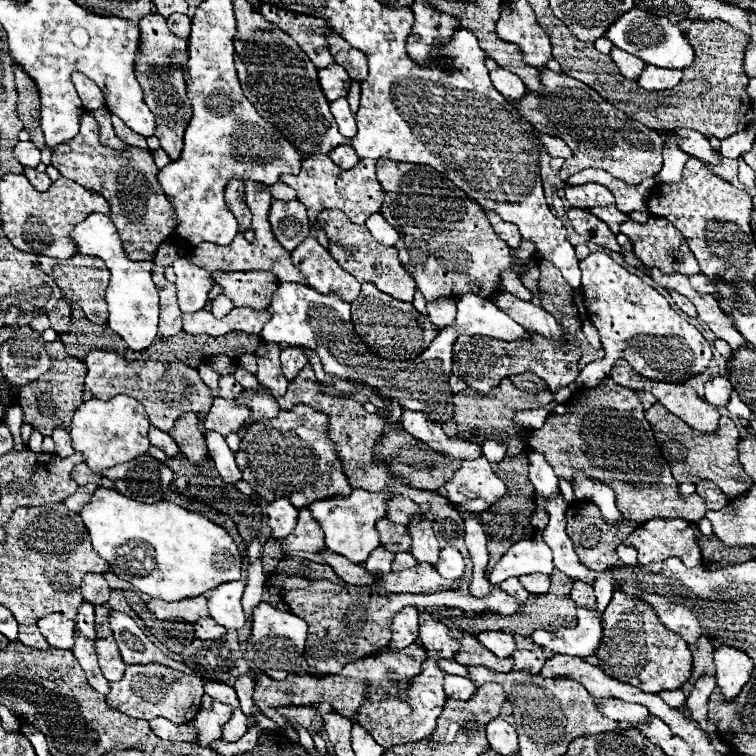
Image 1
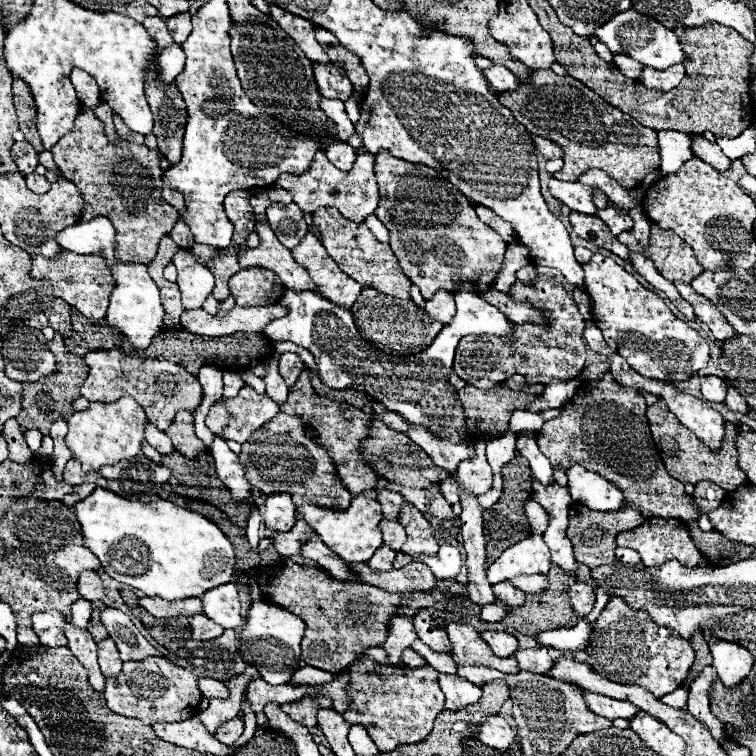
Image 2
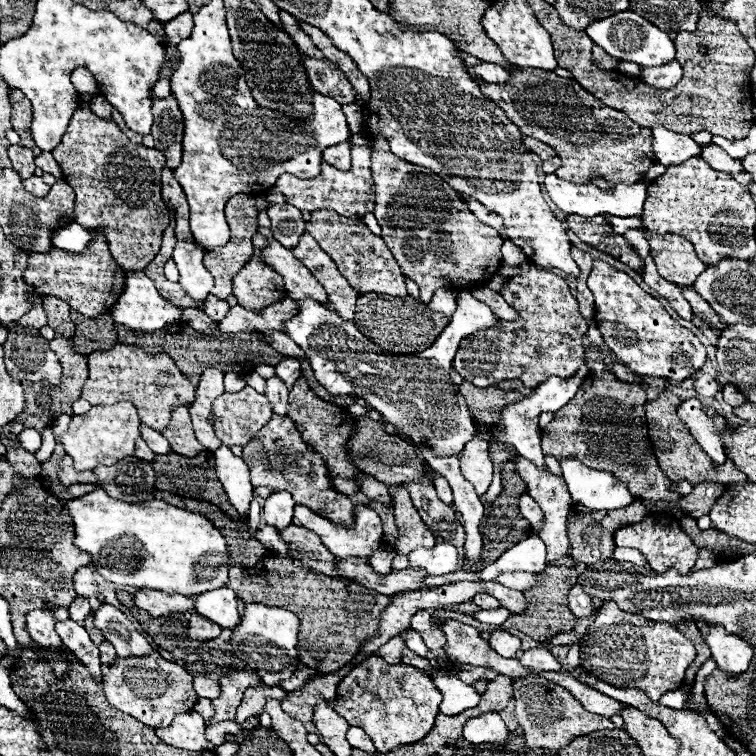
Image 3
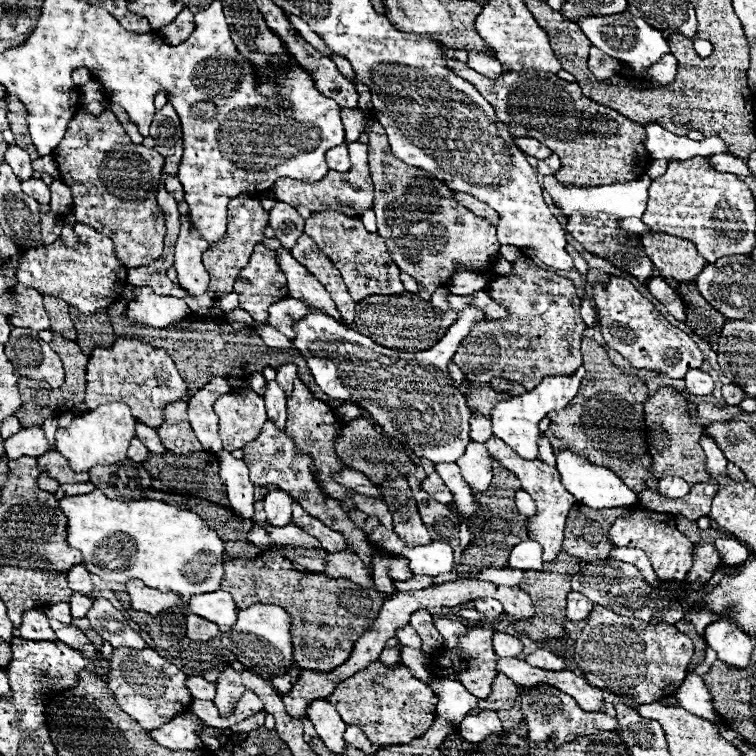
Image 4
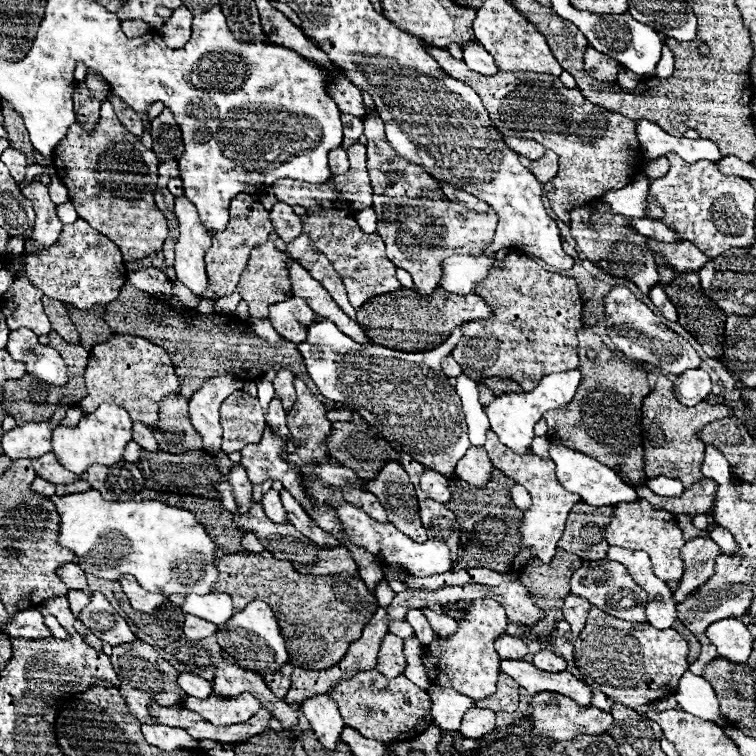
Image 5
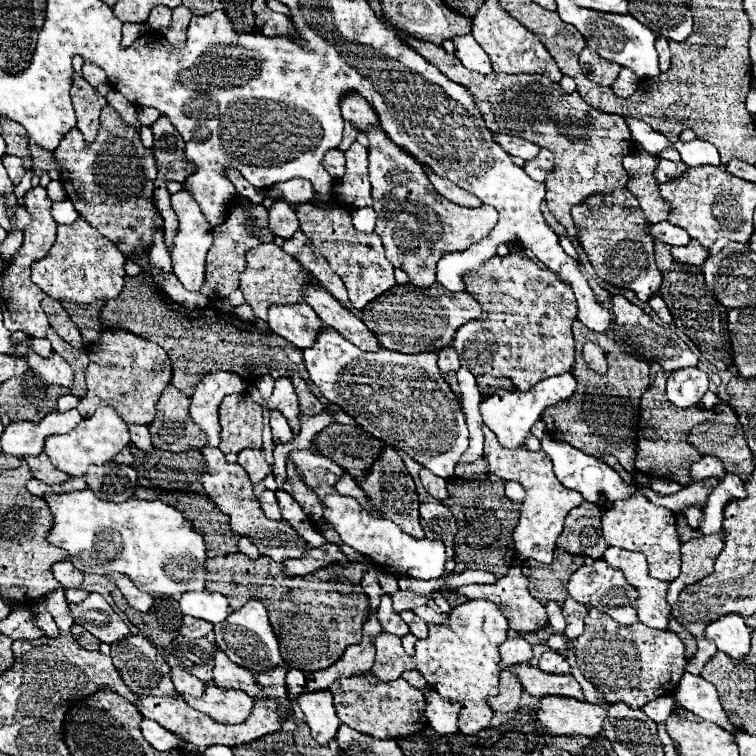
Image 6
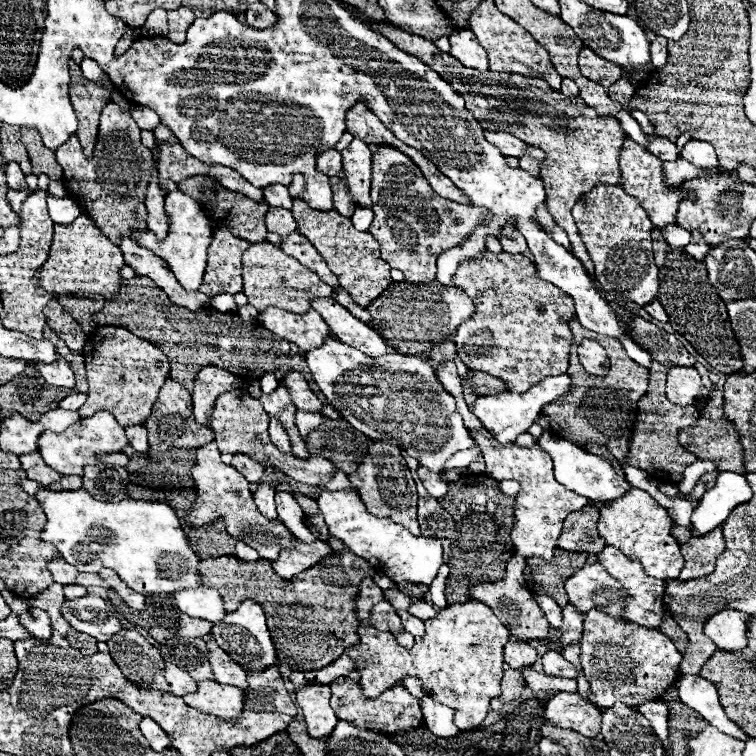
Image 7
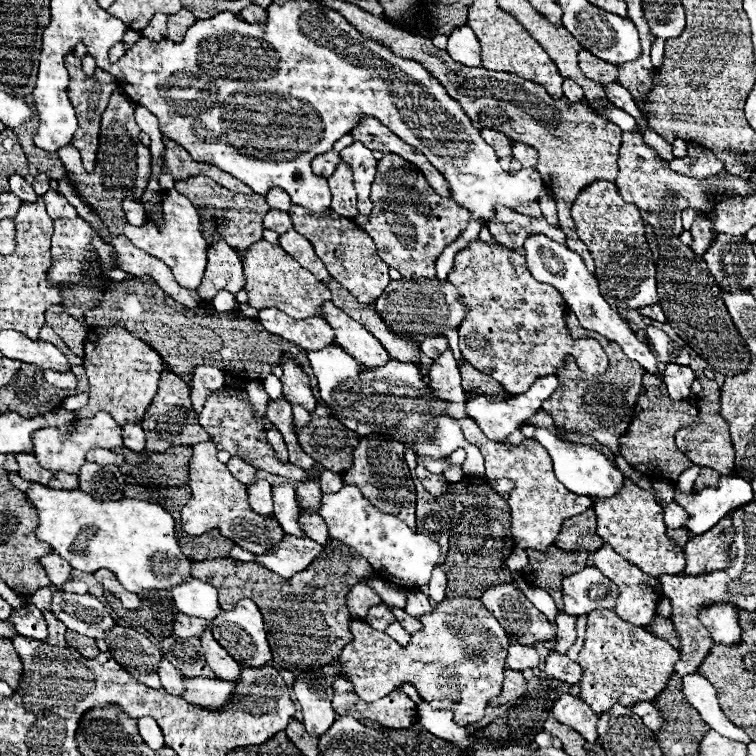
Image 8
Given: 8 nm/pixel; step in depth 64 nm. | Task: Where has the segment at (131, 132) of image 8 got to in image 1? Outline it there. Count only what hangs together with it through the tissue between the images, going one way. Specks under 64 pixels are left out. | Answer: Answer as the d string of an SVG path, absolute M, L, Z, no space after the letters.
M90 112L82 116L78 136L54 146L52 150L52 164L62 172L62 176L76 180L88 190L100 192L108 200L112 208L110 220L118 228L124 252L130 260L146 260L158 248L160 240L170 234L174 226L174 210L156 180L158 166L154 164L152 152L134 146L128 146L124 152L104 148L98 142L98 124Z

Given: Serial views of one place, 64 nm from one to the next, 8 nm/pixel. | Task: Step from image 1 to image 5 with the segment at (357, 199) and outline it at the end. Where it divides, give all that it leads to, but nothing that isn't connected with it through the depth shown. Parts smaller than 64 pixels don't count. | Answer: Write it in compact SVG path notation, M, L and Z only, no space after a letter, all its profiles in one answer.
M356 142L348 148L348 160L350 160L350 170L346 174L340 176L330 176L328 178L328 186L310 186L308 182L300 182L300 180L290 180L290 178L282 178L276 180L270 190L278 200L284 200L286 204L292 206L304 206L308 210L328 210L330 206L334 208L336 204L346 208L350 214L356 214L368 206L372 206L372 186L370 186L370 178L366 172L366 146Z

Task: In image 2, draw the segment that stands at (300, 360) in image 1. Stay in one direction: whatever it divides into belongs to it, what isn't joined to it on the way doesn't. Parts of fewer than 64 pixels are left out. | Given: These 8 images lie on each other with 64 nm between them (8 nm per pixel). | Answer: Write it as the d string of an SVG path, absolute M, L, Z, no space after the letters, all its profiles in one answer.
M284 352L280 356L280 374L284 376L284 380L286 380L288 386L292 386L298 380L298 376L300 376L302 370L304 370L304 362L300 360L298 354Z

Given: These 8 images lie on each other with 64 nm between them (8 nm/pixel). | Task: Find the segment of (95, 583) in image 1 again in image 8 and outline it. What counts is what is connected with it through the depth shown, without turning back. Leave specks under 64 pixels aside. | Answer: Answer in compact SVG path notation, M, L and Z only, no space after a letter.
M48 554L48 556L44 556L40 562L42 562L42 566L46 568L46 572L48 572L52 584L62 586L64 582L72 580L72 568L70 568L60 556Z

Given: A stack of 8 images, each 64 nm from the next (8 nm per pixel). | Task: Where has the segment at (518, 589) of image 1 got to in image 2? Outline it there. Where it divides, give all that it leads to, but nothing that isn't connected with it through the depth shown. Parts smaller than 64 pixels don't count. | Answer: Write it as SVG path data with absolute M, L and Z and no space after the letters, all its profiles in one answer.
M510 582L492 584L492 590L494 590L494 594L496 594L502 602L506 602L510 608L516 608L516 606L524 604L524 600L526 600L526 594L524 594L522 590L518 590L516 586L512 586Z

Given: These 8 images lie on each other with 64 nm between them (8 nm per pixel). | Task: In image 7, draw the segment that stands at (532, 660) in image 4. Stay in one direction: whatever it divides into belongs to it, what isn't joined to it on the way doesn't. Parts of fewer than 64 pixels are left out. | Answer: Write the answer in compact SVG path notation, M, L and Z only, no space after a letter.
M546 652L542 656L542 668L544 668L544 674L548 676L562 676L562 678L576 678L576 668L564 660L564 656L560 652Z

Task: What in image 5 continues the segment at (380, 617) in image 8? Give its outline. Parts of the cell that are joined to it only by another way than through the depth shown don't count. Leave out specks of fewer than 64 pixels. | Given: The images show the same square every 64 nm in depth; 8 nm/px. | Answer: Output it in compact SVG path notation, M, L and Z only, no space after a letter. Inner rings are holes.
M382 578L382 580L378 582L378 588L376 588L376 598L378 598L378 604L380 604L382 608L386 608L386 606L392 602L392 596L394 596L394 592L388 588L388 582ZM396 622L396 624L392 624L390 628L392 628L392 634L400 636L402 640L408 640L408 638L414 638L414 636L416 636L414 630L412 630L412 626L410 626L408 622Z

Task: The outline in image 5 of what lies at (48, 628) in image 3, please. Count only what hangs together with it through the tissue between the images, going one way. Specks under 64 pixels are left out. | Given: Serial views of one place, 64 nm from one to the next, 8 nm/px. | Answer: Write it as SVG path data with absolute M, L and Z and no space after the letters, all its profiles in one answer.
M32 608L18 612L14 618L10 618L10 624L4 628L4 634L10 638L26 638L26 640L40 640L40 638L50 638L52 632L44 624L44 616Z

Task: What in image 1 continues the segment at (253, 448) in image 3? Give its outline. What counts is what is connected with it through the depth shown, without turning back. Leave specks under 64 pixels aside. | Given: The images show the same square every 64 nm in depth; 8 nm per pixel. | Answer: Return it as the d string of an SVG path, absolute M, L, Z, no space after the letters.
M296 404L292 410L280 410L276 418L254 422L242 436L236 464L242 478L264 498L272 502L286 490L294 490L294 506L304 508L328 496L348 496L352 486L344 476L342 460L338 458L336 444L328 438L328 416L306 404Z

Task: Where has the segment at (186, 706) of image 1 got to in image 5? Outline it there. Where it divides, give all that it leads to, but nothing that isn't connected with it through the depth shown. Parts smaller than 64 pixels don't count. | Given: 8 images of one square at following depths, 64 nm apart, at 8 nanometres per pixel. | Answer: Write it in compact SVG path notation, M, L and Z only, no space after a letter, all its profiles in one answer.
M136 640L132 644L120 644L112 652L112 666L120 680L120 694L128 706L128 712L132 712L134 718L138 718L142 724L156 724L158 720L150 714L150 704L156 702L160 706L172 708L176 704L182 704L186 700L186 692L178 688L178 670L172 668L150 644Z

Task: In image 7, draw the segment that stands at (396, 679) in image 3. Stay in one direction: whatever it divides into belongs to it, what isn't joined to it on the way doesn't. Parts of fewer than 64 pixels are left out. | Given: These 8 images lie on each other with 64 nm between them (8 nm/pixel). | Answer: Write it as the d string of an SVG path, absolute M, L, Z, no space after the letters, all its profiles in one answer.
M340 678L330 684L332 698L330 704L340 720L346 720L358 728L368 728L378 734L396 734L396 732L412 732L424 724L424 716L420 710L420 700L414 698L404 684L396 684L382 692L378 698L366 698L360 682L352 682L350 678Z

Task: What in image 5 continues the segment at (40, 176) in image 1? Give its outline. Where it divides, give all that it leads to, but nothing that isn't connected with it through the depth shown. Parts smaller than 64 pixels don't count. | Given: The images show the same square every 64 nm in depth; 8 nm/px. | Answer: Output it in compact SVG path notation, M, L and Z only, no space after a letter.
M30 182L28 186L22 188L24 196L32 200L34 212L36 212L36 222L34 222L34 232L26 242L24 254L28 252L38 252L46 246L52 246L58 240L58 234L62 230L62 222L56 216L56 206L48 198L48 186L42 182Z

